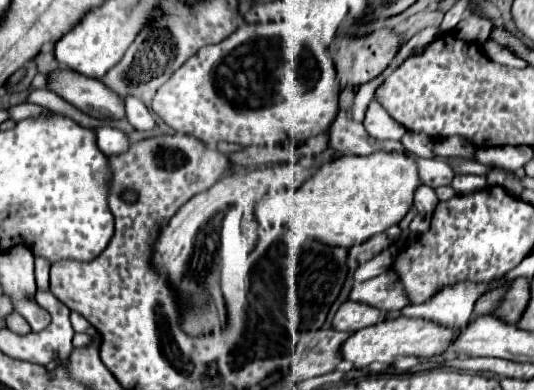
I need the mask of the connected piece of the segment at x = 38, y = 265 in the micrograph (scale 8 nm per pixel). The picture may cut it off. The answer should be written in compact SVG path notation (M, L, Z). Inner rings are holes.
M36 257L35 261L35 278L39 290L49 290L49 262L42 257Z

